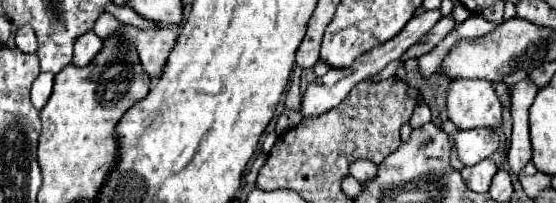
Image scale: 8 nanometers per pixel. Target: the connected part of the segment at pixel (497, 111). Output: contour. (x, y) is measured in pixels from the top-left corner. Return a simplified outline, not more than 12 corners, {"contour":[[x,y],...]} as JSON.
{"contour":[[456,78],[448,118],[462,130],[498,128],[502,106],[488,80]]}

